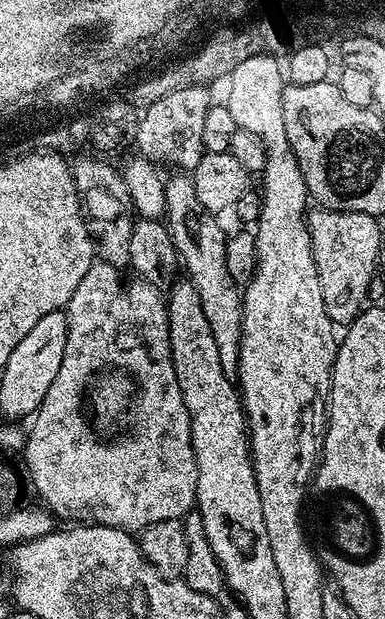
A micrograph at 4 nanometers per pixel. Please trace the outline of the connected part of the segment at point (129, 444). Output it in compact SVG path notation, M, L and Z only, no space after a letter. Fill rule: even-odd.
M100 259L94 260L94 263L92 267L89 268L87 271L87 275L83 275L82 281L79 283L79 287L75 287L75 295L71 295L71 299L69 300L69 304L65 306L63 312L65 314L65 318L67 319L67 348L63 351L63 363L59 365L59 372L55 375L55 379L51 382L51 387L47 387L47 395L43 395L43 403L40 407L37 408L37 412L35 416L32 418L31 426L27 429L27 436L25 438L25 445L23 450L23 457L25 457L25 469L27 472L29 472L29 481L31 484L33 484L33 489L35 492L38 493L39 496L42 497L40 500L44 502L46 506L58 518L61 517L77 517L73 519L91 519L92 524L95 525L106 525L107 527L111 527L112 529L123 529L126 531L140 531L145 528L147 528L149 525L154 525L155 523L159 523L160 521L181 521L182 518L184 518L185 514L190 512L196 506L197 504L197 468L195 467L195 451L193 450L193 444L191 443L191 419L187 415L187 407L183 403L183 391L179 391L179 379L175 377L175 363L173 362L173 356L171 355L171 343L169 342L169 307L166 301L166 298L163 296L162 290L158 288L156 285L152 285L151 282L144 280L144 279L133 279L133 282L130 283L130 285L124 285L123 282L121 282L121 273L122 270L118 268L118 266L115 266L111 264L110 261L103 261ZM108 365L118 365L121 370L124 371L132 380L135 382L135 401L137 397L137 418L133 421L133 430L130 431L129 434L126 435L126 437L121 437L118 439L118 441L100 441L99 438L96 437L95 434L93 434L93 429L91 426L89 426L89 421L87 418L85 418L85 409L87 413L87 397L85 401L85 392L90 389L91 386L94 384L93 381L93 373L101 373L104 374L106 370L105 368L108 367Z

